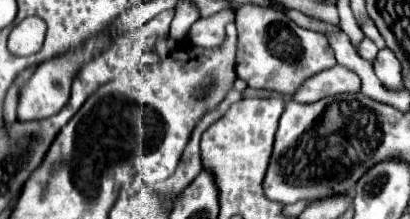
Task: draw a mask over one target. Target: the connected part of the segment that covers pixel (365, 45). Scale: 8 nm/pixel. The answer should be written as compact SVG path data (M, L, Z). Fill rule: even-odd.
M363 38L357 46L357 54L365 60L373 60L377 56L377 46L373 46L373 42L369 38Z

